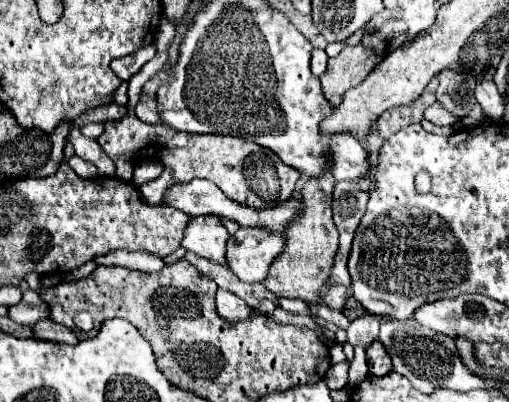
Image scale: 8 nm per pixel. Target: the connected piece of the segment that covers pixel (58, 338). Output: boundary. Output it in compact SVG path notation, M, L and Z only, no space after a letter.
M43 319L37 325L33 325L35 337L37 339L45 339L45 341L53 341L53 343L67 343L67 345L75 345L79 339L75 335L73 329L59 325L51 319Z

